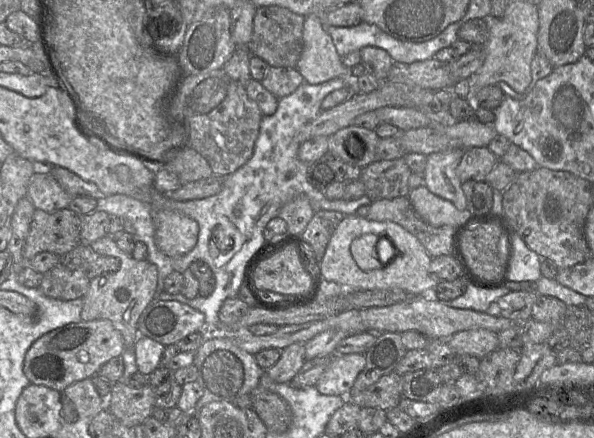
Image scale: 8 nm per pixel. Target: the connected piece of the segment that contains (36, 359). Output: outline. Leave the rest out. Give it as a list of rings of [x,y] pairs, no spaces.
[[[109,320],[80,321],[37,339],[26,353],[23,370],[32,384],[64,390],[75,382],[91,379],[106,362],[121,357],[124,350],[123,337]]]

